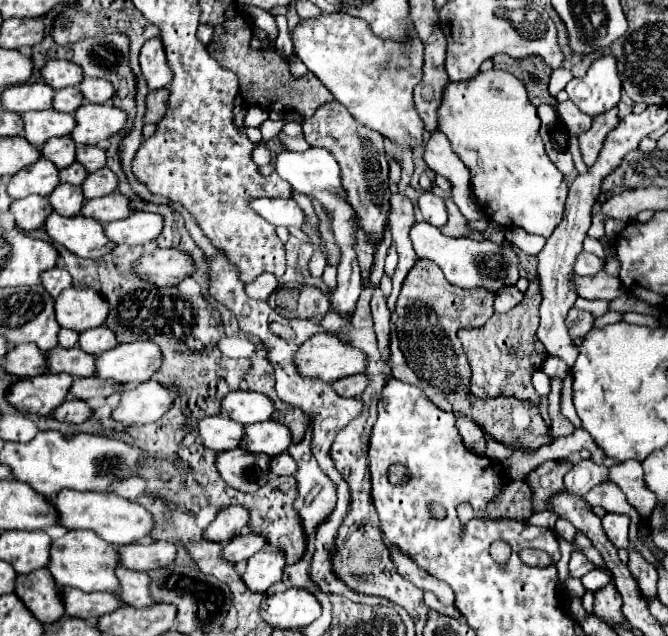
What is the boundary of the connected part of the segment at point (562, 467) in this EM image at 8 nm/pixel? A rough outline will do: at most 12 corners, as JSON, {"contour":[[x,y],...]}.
{"contour":[[548,460],[526,474],[533,513],[564,492],[568,460]]}

